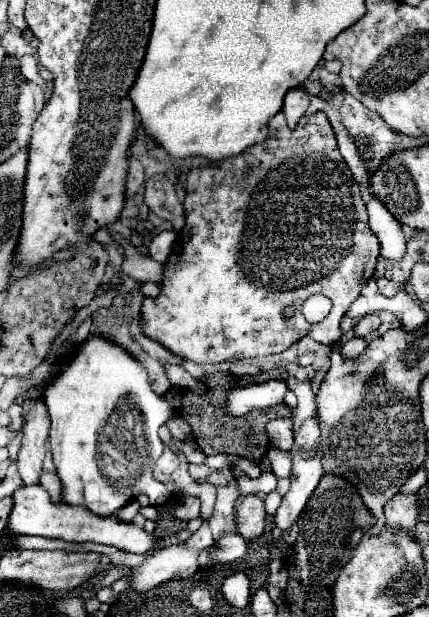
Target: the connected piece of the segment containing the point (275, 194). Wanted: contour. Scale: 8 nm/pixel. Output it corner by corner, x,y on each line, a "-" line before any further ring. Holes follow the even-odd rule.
280,111
278,115
274,115
270,119
270,133
262,143
248,147
244,153
240,153
236,157
230,157
230,159
224,159
224,161
218,161
218,163
202,163
198,167
192,167
188,171
188,195
186,195
186,201
184,201
184,211
186,211
186,225
178,233
174,249
172,249
172,253
170,253
170,257
164,265
162,291
156,299
144,299
144,303
142,303
140,327
142,327
142,333
146,337
158,341
160,345
170,349
174,355
178,355
184,361
212,363
212,365
222,363
222,361
250,359
250,357
282,353
284,349
288,349
292,343
296,343
298,339
302,339
306,335
310,335
312,339
316,339
322,345
332,345
332,343
338,343
342,339
340,319
346,315
352,301
358,299
362,285
368,279
374,277
380,247
378,247
378,237
370,231
366,205
360,197
360,187
354,183
352,173
350,173
348,165
344,163
344,159
340,155
340,151
336,147
334,131
332,131
332,127
330,127
330,123
328,123
328,119
322,111
308,115
308,117
302,117
298,121
296,129
288,127
286,117
-
314,293
322,293
332,301
330,315
320,323
308,323
302,315
302,301
308,299
-
288,307
294,309
294,315
290,315
290,317
286,317

